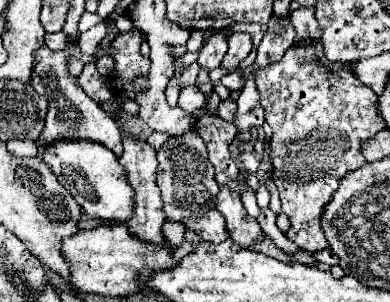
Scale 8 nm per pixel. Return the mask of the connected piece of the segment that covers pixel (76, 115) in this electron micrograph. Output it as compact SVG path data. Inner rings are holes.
M44 47L44 49L40 49L40 53L36 53L36 69L34 69L32 85L38 93L48 95L48 101L50 101L44 131L36 139L38 151L42 153L44 147L48 147L50 143L54 143L58 139L72 139L72 141L86 139L86 141L100 143L100 145L108 147L110 151L114 151L116 155L120 155L122 153L120 129L116 127L114 119L76 85L78 79L74 79L66 73L66 63L68 63L68 51L50 51L48 47Z

